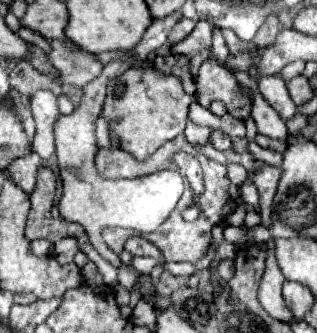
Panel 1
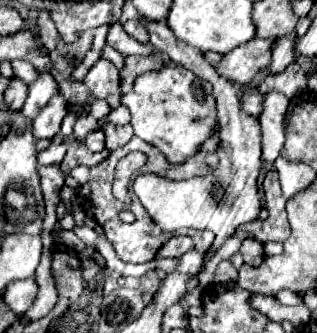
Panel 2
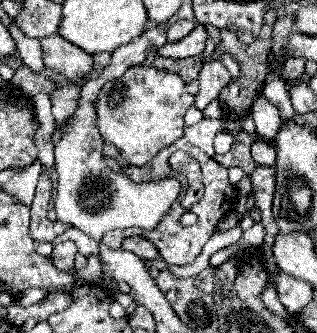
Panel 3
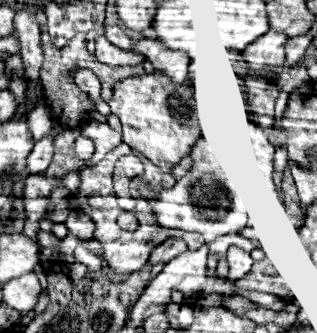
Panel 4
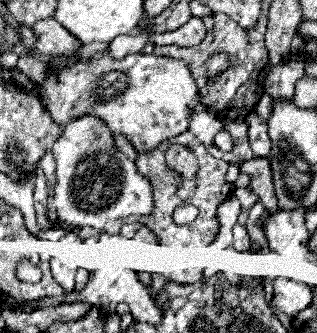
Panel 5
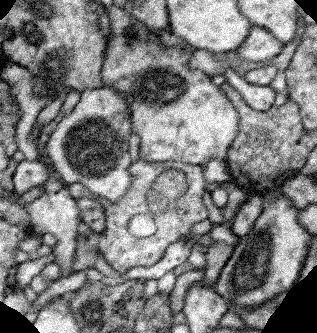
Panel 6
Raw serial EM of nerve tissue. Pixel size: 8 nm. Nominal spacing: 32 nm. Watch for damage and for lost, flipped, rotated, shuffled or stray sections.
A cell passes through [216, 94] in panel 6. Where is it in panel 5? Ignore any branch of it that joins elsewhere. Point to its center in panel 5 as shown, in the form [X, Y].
[143, 95]

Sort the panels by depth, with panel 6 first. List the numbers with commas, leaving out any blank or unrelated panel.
6, 5, 4, 3, 2, 1

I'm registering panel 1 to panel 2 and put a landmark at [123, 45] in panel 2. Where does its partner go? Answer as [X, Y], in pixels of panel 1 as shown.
[193, 45]

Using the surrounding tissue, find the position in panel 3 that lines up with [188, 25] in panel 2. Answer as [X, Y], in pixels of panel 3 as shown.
[128, 25]

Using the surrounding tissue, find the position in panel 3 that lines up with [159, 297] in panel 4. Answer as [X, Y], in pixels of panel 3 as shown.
[140, 290]

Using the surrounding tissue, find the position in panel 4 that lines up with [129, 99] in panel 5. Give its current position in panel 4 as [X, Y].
[166, 126]

